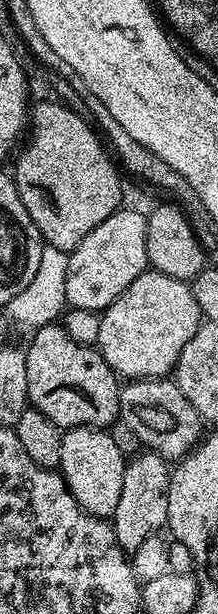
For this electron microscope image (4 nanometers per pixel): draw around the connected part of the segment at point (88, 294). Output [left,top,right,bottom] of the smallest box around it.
[64,207,148,314]

